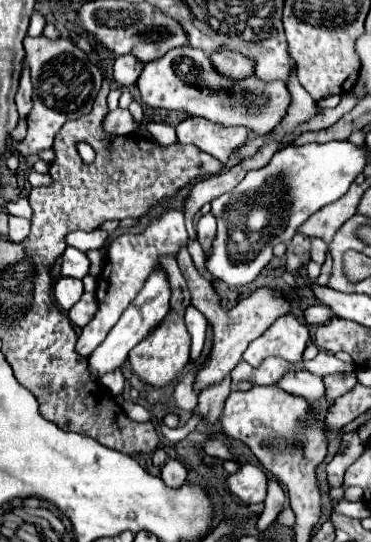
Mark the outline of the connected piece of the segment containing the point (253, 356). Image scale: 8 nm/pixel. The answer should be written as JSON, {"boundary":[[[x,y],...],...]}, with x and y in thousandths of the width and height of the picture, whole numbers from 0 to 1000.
{"boundary":[[[768,579],[666,638],[666,646],[655,649],[655,664],[671,668],[682,679],[693,679],[725,657],[752,657],[774,668],[806,668],[817,661],[827,631],[827,598],[795,579]]]}

